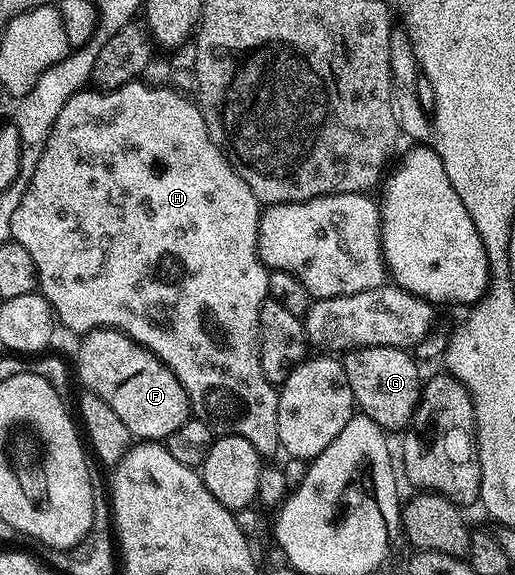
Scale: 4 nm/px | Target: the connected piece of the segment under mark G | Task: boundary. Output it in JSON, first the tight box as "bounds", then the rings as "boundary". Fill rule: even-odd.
{"bounds":[342,346,422,432],"boundary":[[[363,346],[361,350],[347,351],[342,358],[353,403],[359,413],[374,420],[386,432],[403,431],[420,403],[422,377],[415,360],[408,354],[411,353],[407,349],[398,346]]]}

